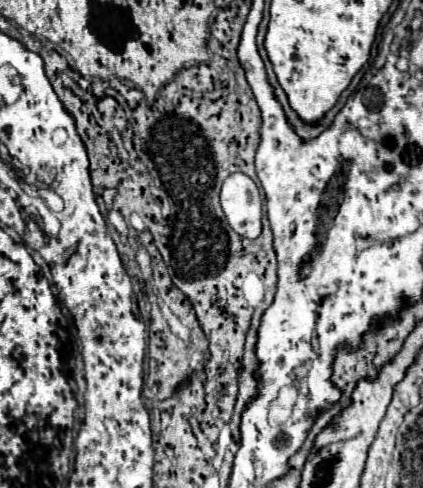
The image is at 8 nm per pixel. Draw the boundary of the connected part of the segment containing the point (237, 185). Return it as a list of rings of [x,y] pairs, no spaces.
[[[232,173],[222,185],[220,199],[226,219],[238,235],[256,239],[262,233],[263,198],[248,175]]]

